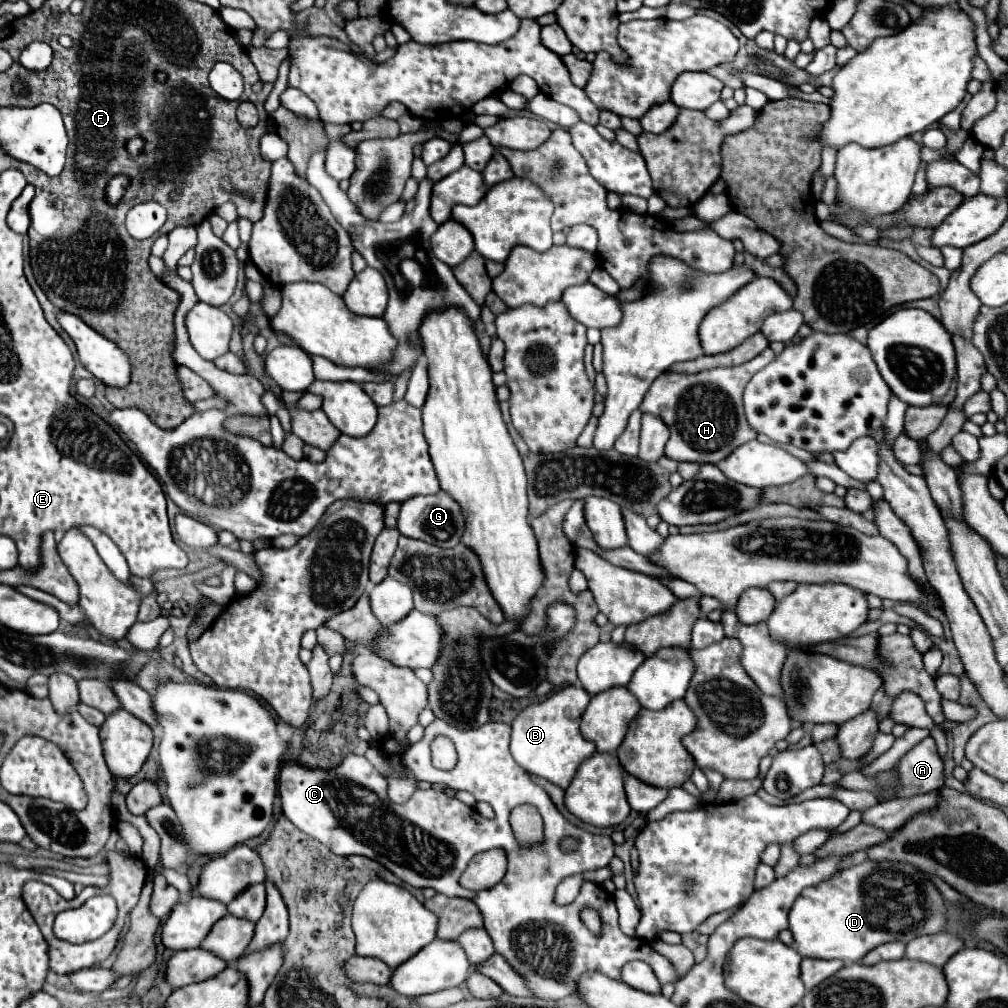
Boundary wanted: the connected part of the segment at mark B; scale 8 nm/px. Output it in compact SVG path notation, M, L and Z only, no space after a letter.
M563 687L549 699L529 705L513 721L511 753L515 761L529 773L543 777L561 789L567 789L581 761L593 755L595 743L585 739L579 731L579 719L589 705L591 695L583 687Z

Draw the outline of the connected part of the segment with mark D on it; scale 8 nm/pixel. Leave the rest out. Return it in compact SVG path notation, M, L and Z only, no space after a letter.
M865 861L855 867L837 871L827 881L803 889L789 913L789 931L795 939L793 947L801 953L801 957L841 959L847 963L859 963L871 949L889 941L909 943L919 935L941 933L945 925L947 907L931 877L901 861Z

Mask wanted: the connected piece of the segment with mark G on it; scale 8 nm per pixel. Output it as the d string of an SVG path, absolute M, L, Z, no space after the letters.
M437 493L437 495L427 495L427 497L413 497L401 505L399 519L397 519L397 529L401 535L419 539L431 545L437 545L441 549L451 549L459 543L461 533L463 533L463 517L459 511L459 505L447 495L447 493Z

